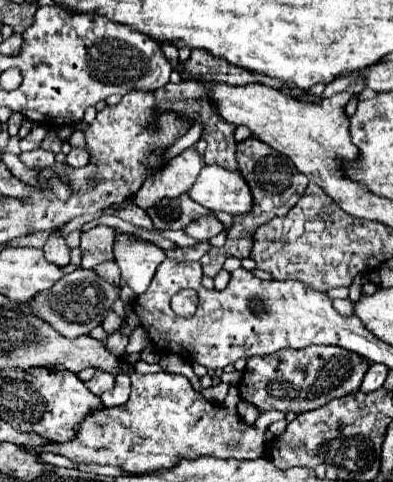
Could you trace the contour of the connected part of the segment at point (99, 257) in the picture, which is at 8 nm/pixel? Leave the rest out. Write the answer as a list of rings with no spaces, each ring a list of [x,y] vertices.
[[[94,226],[92,230],[82,232],[80,236],[80,250],[82,250],[82,266],[94,268],[102,262],[114,258],[112,244],[114,244],[116,230],[108,226]]]

